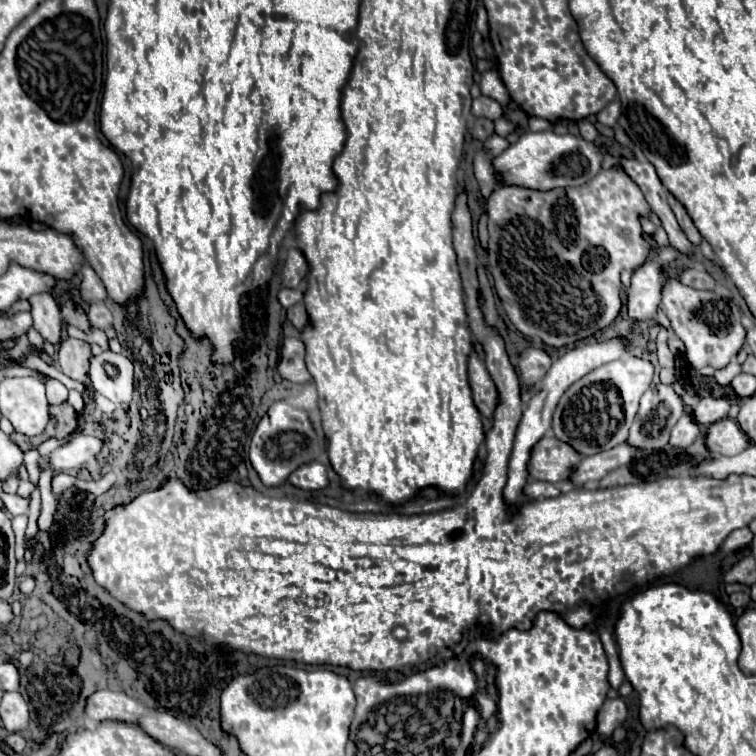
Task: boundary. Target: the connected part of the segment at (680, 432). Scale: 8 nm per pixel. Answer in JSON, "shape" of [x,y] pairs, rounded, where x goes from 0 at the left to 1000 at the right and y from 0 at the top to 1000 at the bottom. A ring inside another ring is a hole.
{"shape":[[[903,548],[901,556],[888,569],[885,587],[893,593],[909,593],[919,585],[922,577],[925,577],[925,561],[917,556],[914,548]]]}

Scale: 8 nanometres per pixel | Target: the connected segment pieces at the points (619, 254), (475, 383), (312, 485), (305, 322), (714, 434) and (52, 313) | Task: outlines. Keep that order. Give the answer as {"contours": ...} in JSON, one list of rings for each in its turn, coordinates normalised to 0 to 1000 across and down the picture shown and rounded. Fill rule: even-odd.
{"contours":[[[[816,222],[795,225],[784,238],[779,238],[776,243],[771,243],[766,249],[731,249],[726,254],[710,254],[710,251],[702,251],[702,249],[663,243],[663,233],[657,233],[657,249],[644,262],[644,272],[647,272],[647,296],[644,296],[644,302],[647,302],[647,336],[644,336],[644,341],[647,341],[655,384],[663,394],[663,399],[665,399],[668,415],[673,418],[673,423],[679,426],[679,431],[687,439],[692,439],[694,444],[710,444],[724,458],[742,460],[742,458],[758,458],[769,450],[776,450],[776,447],[782,447],[782,442],[790,442],[792,437],[811,429],[811,423],[819,418],[819,413],[824,407],[821,357],[837,360],[837,354],[845,354],[858,341],[858,323],[851,312],[848,288],[858,288],[864,283],[864,278],[858,275],[848,249],[843,249],[843,243],[837,243],[837,238],[824,225],[816,225]]],[[[626,463],[620,468],[620,511],[626,519],[626,532],[639,553],[649,553],[652,542],[657,537],[657,513],[642,487],[642,481],[634,476],[634,471]]],[[[427,611],[403,614],[382,630],[382,638],[401,648],[425,648],[433,643],[433,616]]],[[[390,402],[390,405],[380,407],[380,421],[393,437],[401,437],[409,431],[409,415],[403,413],[401,402]]],[[[967,553],[951,556],[935,569],[935,590],[954,603],[972,603],[975,598],[983,598],[991,587],[993,585],[985,571],[980,571],[978,561]]],[[[52,386],[38,394],[41,399],[41,415],[44,415],[44,429],[54,439],[54,444],[70,455],[81,450],[83,434],[81,434],[81,415],[78,415],[78,402],[70,389],[65,386]]]]}

